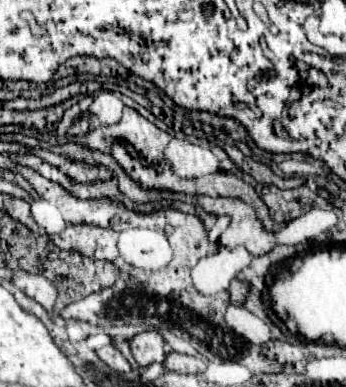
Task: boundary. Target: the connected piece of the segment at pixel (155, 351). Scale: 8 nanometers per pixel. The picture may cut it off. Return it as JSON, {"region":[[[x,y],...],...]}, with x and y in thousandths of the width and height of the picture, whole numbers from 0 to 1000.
{"region":[[[451,850],[399,860],[393,871],[382,871],[376,881],[376,902],[387,912],[387,928],[399,933],[399,943],[422,948],[445,933],[468,938],[480,928],[480,907],[474,907],[474,876]]]}

